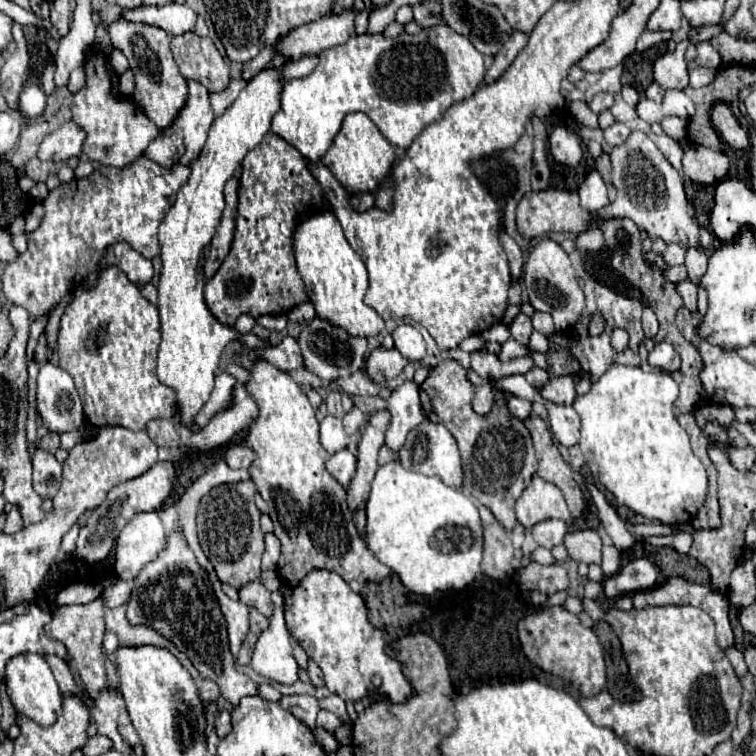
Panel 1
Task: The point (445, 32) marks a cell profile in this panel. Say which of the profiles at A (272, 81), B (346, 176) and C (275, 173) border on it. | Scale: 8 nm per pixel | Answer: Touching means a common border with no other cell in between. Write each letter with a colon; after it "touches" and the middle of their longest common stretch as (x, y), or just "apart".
A: touches (280, 106)
B: touches (371, 120)
C: touches (292, 145)

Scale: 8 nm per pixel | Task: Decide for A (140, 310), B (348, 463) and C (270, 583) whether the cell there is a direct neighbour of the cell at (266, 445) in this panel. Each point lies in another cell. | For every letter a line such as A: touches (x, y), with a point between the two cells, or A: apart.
A: apart
B: touches (331, 474)
C: touches (279, 576)

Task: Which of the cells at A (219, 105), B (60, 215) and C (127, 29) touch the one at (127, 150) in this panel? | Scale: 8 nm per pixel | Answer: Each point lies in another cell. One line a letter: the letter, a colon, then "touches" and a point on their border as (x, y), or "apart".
A: apart
B: touches (120, 166)
C: touches (144, 114)

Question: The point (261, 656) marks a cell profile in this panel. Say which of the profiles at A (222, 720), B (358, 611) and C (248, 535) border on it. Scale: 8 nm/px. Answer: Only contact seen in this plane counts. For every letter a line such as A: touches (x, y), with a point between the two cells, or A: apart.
A: apart
B: touches (283, 613)
C: apart

